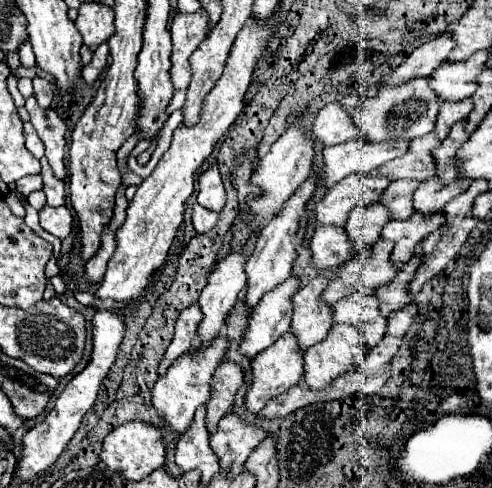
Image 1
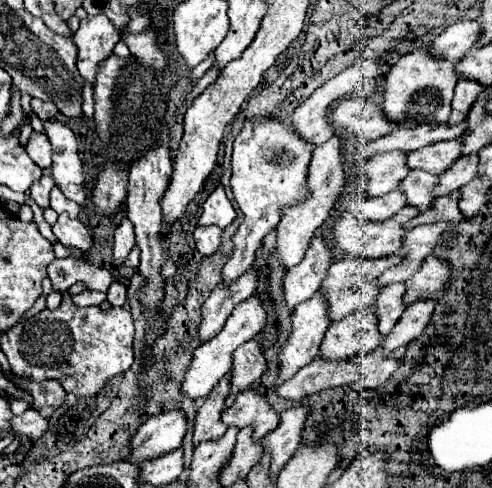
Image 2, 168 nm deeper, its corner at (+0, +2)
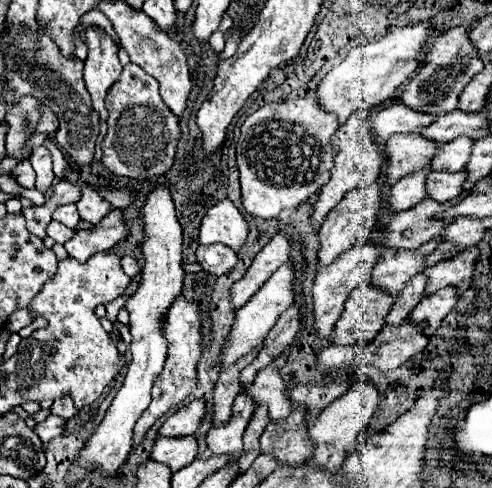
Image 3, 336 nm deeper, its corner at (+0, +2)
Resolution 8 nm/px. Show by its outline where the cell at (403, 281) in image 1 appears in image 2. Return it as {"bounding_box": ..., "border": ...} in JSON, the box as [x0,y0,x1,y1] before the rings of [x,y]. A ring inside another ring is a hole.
{"bounding_box":[404,254,448,306],"border":[[[430,254],[422,266],[418,268],[418,272],[408,278],[406,284],[406,294],[404,294],[404,306],[414,304],[416,300],[438,300],[444,294],[444,288],[448,284],[448,262],[440,260],[438,256]]]}

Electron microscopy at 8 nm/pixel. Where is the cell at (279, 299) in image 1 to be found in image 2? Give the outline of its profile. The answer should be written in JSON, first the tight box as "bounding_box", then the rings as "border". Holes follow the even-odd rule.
{"bounding_box":[282,232,332,310],"border":[[[316,232],[304,260],[288,268],[282,278],[282,294],[288,310],[294,310],[318,292],[320,280],[324,280],[324,268],[328,268],[328,264],[332,264],[332,250],[322,240],[320,232]]]}

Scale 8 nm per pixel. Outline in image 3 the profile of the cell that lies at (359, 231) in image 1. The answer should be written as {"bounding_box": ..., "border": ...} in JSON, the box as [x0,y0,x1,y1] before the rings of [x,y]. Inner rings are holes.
{"bounding_box":[388,168,432,212],"border":[[[422,168],[414,174],[404,176],[390,188],[388,204],[394,212],[402,212],[408,208],[414,208],[418,202],[426,198],[426,176],[432,172],[432,168]]]}

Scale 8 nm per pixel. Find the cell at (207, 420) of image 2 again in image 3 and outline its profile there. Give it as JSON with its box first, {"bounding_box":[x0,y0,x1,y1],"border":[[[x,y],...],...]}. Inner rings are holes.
{"bounding_box":[214,346,262,426],"border":[[[258,346],[250,354],[244,354],[234,364],[220,368],[220,376],[214,388],[214,426],[228,422],[228,418],[232,416],[232,402],[240,392],[240,372],[258,356],[260,348],[262,346]]]}

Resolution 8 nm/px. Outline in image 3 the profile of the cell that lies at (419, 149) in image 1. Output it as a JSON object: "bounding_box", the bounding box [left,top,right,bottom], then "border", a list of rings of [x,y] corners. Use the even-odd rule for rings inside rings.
{"bounding_box":[432,136,474,172],"border":[[[458,136],[452,142],[444,144],[440,154],[432,160],[432,168],[438,172],[460,172],[470,160],[474,140],[468,136]]]}

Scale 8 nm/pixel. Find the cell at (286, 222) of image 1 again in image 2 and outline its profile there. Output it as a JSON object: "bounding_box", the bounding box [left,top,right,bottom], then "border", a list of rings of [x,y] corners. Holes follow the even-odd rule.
{"bounding_box":[276,136,344,268],"border":[[[332,136],[328,142],[320,144],[312,152],[312,160],[308,166],[308,178],[306,188],[310,190],[310,196],[298,204],[284,206],[280,210],[280,222],[276,226],[276,258],[284,268],[296,266],[304,252],[308,250],[308,244],[316,232],[318,226],[324,224],[328,218],[336,198],[340,196],[344,188],[344,170],[342,170],[342,156],[340,156],[340,138]]]}

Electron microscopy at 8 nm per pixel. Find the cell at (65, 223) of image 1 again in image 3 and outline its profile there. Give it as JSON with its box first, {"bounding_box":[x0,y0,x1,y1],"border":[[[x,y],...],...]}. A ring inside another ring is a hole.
{"bounding_box":[64,210,130,262],"border":[[[112,210],[98,226],[92,230],[76,230],[74,238],[64,244],[68,254],[78,262],[86,262],[90,256],[98,252],[106,252],[114,248],[118,242],[126,240],[130,234],[124,216],[120,210]]]}

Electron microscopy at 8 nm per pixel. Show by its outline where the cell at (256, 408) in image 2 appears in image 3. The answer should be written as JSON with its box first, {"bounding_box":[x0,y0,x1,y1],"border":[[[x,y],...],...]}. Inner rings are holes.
{"bounding_box":[250,364,292,420],"border":[[[268,364],[258,372],[254,384],[250,386],[250,394],[258,404],[268,406],[272,420],[278,420],[290,414],[292,400],[288,398],[286,382],[274,364]]]}

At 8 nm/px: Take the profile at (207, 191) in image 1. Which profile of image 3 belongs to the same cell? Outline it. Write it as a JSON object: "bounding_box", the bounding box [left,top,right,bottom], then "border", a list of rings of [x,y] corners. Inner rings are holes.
{"bounding_box":[200,198,248,252],"border":[[[228,198],[206,212],[200,226],[200,244],[224,244],[234,252],[240,252],[246,238],[248,224]]]}

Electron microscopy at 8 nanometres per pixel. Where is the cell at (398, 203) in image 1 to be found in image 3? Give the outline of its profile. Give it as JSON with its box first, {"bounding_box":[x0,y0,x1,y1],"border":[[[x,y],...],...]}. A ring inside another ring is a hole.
{"bounding_box":[428,172,466,202],"border":[[[432,172],[432,176],[428,176],[428,196],[436,202],[448,202],[464,192],[464,182],[466,172]]]}

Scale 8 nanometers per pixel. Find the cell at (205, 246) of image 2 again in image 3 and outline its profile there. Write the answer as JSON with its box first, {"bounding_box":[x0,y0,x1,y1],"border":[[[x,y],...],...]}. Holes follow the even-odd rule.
{"bounding_box":[196,244,238,278],"border":[[[222,244],[198,246],[196,256],[198,256],[198,264],[206,272],[210,272],[210,274],[214,274],[218,278],[224,276],[224,274],[228,274],[236,266],[236,262],[238,262],[236,252],[232,252],[230,248],[224,248]]]}

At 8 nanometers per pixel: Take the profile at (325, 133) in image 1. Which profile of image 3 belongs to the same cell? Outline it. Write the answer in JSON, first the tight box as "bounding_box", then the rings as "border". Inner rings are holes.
{"bounding_box":[372,104,438,140],"border":[[[392,104],[390,108],[380,110],[372,118],[372,130],[378,138],[388,140],[392,134],[404,134],[404,132],[418,132],[420,128],[432,124],[438,116],[414,112],[412,108],[406,108],[404,104]]]}

